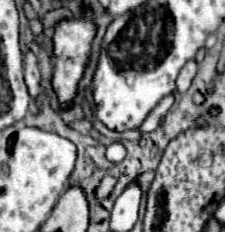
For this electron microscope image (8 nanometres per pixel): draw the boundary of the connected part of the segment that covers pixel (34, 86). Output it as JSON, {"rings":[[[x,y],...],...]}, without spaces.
{"rings":[[[28,52],[26,58],[24,58],[24,80],[26,80],[26,86],[28,86],[30,98],[36,100],[38,94],[40,94],[40,70],[38,70],[38,64],[36,64],[36,56],[32,52]]]}

